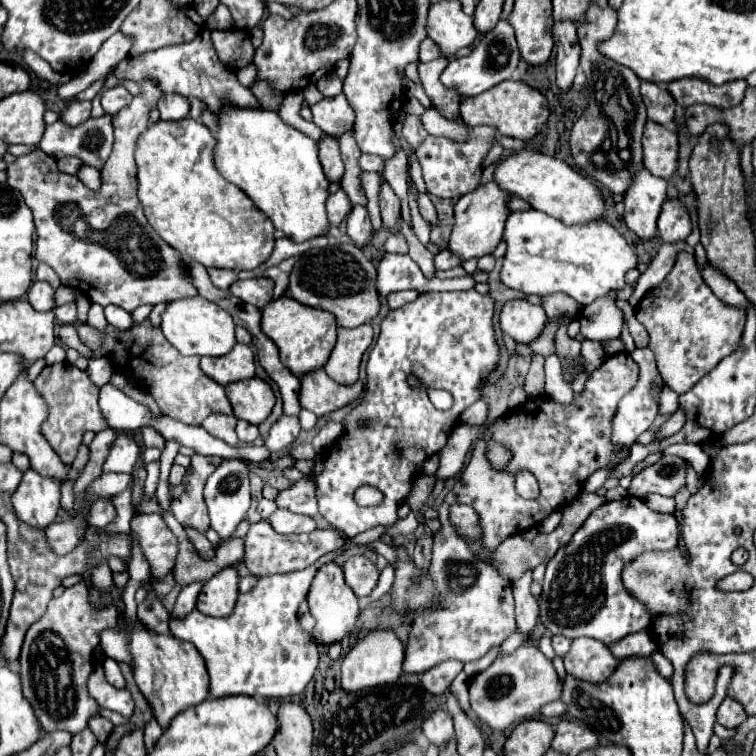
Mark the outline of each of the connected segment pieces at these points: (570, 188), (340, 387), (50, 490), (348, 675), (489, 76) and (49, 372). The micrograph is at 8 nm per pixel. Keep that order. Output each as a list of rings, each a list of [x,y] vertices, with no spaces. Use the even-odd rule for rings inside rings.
[[[520,150],[498,166],[498,170],[494,172],[494,180],[506,192],[524,198],[534,210],[550,214],[564,224],[586,224],[592,220],[600,220],[606,214],[606,198],[590,178],[576,172],[570,164],[550,158],[542,152]]]
[[[322,368],[308,372],[300,378],[300,406],[324,416],[336,408],[354,402],[362,392],[362,382],[356,384],[336,384]]]
[[[30,468],[12,494],[12,508],[24,524],[46,528],[60,508],[60,484],[52,478],[42,478]]]
[[[370,632],[368,636],[360,638],[354,648],[342,660],[342,688],[346,692],[360,692],[370,690],[386,684],[394,684],[402,674],[404,664],[404,646],[394,632]]]
[[[498,20],[496,28],[492,32],[486,32],[480,38],[480,42],[474,44],[474,48],[468,56],[452,58],[448,62],[440,80],[442,80],[444,86],[458,88],[462,98],[476,96],[476,94],[500,84],[502,80],[512,78],[512,72],[518,68],[518,64],[520,64],[520,50],[518,50],[518,44],[516,44],[516,36],[512,32],[512,24],[508,20]]]
[[[68,362],[46,366],[34,380],[34,388],[48,404],[48,418],[42,424],[42,436],[58,452],[62,462],[74,462],[78,446],[82,442],[82,434],[86,430],[100,432],[106,428],[104,416],[100,416],[98,388],[88,380],[88,374],[84,370],[78,370]]]

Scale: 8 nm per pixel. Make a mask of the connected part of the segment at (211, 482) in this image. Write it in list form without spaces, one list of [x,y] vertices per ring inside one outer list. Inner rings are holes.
[[[224,460],[214,474],[206,480],[204,486],[204,500],[208,506],[208,516],[210,516],[210,528],[218,532],[222,540],[228,540],[238,524],[246,518],[246,512],[250,508],[250,482],[248,482],[248,468],[240,460]]]

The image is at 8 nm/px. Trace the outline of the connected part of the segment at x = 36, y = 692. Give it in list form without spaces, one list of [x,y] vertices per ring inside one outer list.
[[[84,582],[66,588],[62,596],[52,598],[46,614],[34,622],[24,638],[20,652],[20,678],[24,696],[40,718],[44,732],[68,730],[72,734],[88,728],[88,720],[98,714],[98,704],[88,694],[88,676],[94,670],[94,648],[100,632],[116,626],[116,608],[94,610],[88,602]]]

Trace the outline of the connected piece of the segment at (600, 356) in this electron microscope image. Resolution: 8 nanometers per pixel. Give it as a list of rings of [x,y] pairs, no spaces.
[[[584,340],[582,342],[582,358],[584,358],[584,368],[588,374],[592,374],[602,362],[604,362],[604,352],[600,342]]]

